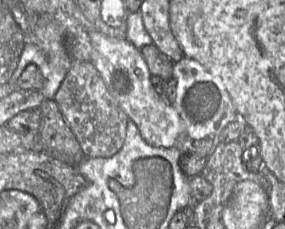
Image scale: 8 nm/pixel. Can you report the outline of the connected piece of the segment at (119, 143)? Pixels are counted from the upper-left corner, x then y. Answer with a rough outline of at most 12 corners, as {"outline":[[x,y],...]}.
{"outline":[[91,61],[54,100],[85,157],[112,157],[129,119]]}

